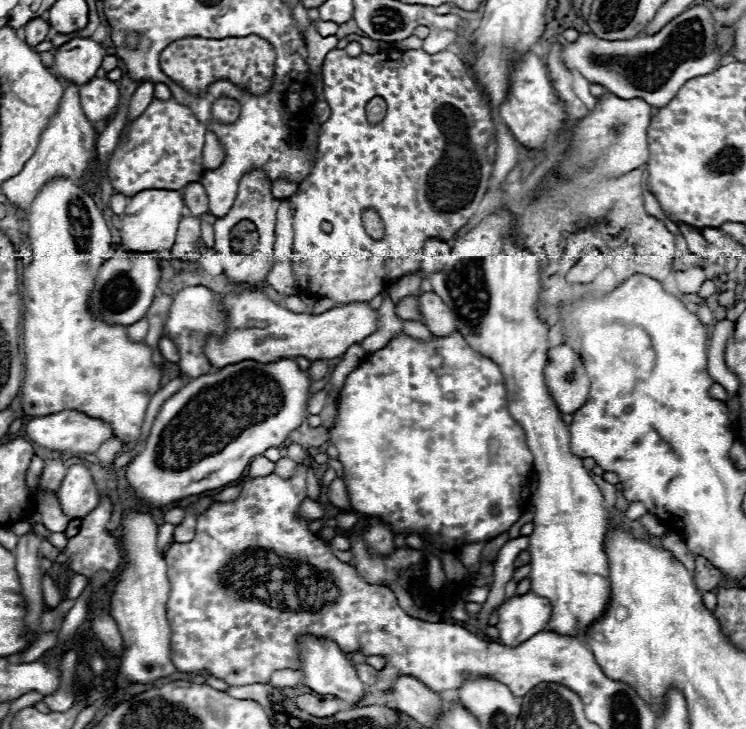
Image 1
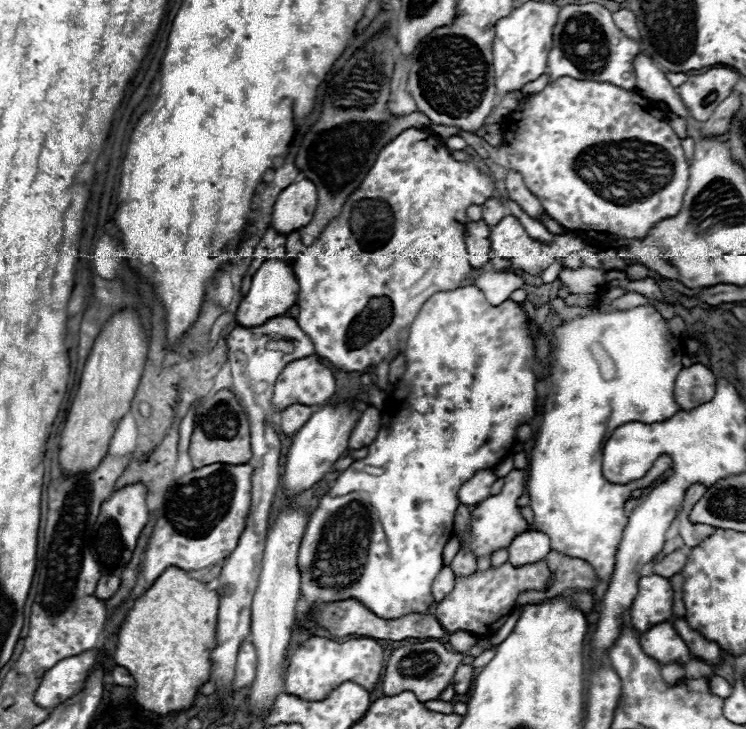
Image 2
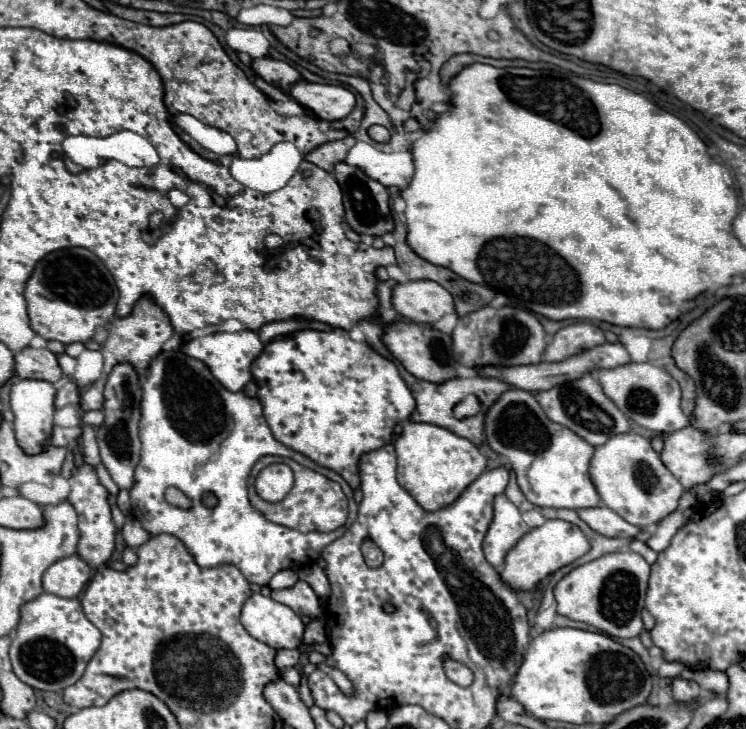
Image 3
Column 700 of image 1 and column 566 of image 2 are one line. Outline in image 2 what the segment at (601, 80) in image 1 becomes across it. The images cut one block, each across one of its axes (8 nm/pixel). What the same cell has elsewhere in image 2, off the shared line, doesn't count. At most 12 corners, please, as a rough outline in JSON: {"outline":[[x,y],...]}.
{"outline":[[594,4],[560,10],[550,80],[636,86],[628,40]]}

